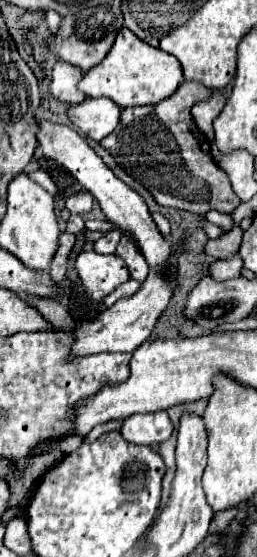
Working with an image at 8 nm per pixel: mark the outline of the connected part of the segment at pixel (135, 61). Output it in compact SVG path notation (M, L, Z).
M120 28L106 58L100 64L96 64L84 72L84 78L78 82L78 88L88 98L106 96L106 98L114 100L118 106L128 108L128 106L162 102L164 98L168 98L170 94L176 92L176 88L180 86L182 80L184 80L182 66L172 54L166 54L166 52L146 44L144 40L136 38L136 34L132 30Z

